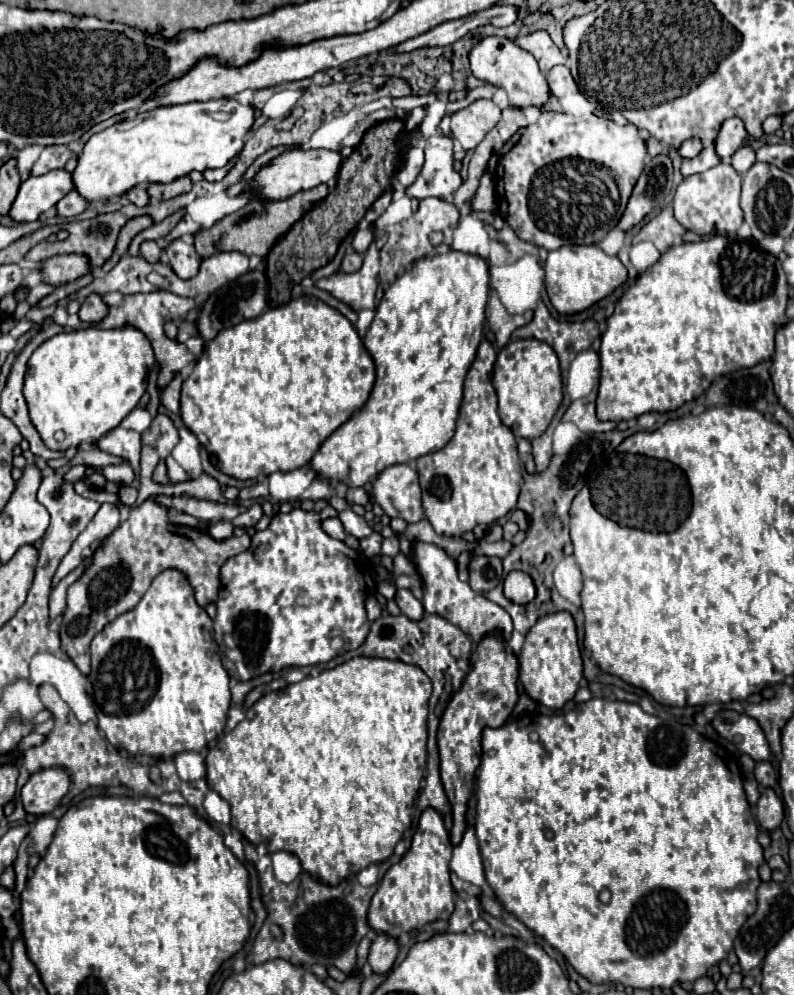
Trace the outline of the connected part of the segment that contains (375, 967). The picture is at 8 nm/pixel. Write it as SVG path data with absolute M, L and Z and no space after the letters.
M378 933L378 937L370 945L368 963L374 973L388 973L398 955L398 941L388 933Z

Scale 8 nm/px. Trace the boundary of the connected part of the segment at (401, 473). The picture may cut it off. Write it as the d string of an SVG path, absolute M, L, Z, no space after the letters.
M392 465L378 473L372 481L372 493L388 517L400 517L406 523L424 519L418 473L410 465Z

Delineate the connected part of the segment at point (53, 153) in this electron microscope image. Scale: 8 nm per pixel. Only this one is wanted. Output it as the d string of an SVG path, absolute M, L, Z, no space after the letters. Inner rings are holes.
M66 145L44 147L42 155L38 157L38 161L32 167L32 175L44 175L52 169L62 169L70 157L72 157L72 151Z

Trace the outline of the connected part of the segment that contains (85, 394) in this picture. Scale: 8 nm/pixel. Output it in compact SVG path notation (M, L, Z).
M124 325L118 329L76 329L44 341L28 359L24 397L30 419L46 447L66 451L80 443L96 443L138 405L156 359L146 335Z

